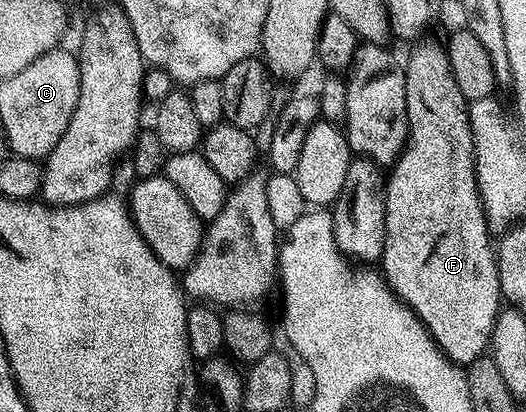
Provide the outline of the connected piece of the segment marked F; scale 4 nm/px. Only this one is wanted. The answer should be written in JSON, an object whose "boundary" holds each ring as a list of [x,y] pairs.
{"boundary":[[[422,39],[412,45],[413,53],[409,61],[404,61],[405,85],[407,86],[407,122],[409,123],[409,139],[397,163],[388,169],[385,181],[385,245],[381,251],[379,261],[380,271],[389,283],[393,293],[404,304],[413,309],[419,319],[424,322],[425,329],[433,335],[433,340],[438,348],[455,364],[468,366],[473,361],[486,355],[489,347],[489,336],[493,333],[493,320],[503,307],[499,274],[497,273],[497,258],[494,245],[489,245],[490,221],[487,219],[485,209],[481,207],[481,196],[477,192],[477,167],[473,154],[473,127],[469,121],[470,101],[465,99],[463,90],[459,90],[455,78],[451,74],[449,54],[444,43],[436,44],[433,40]]]}

